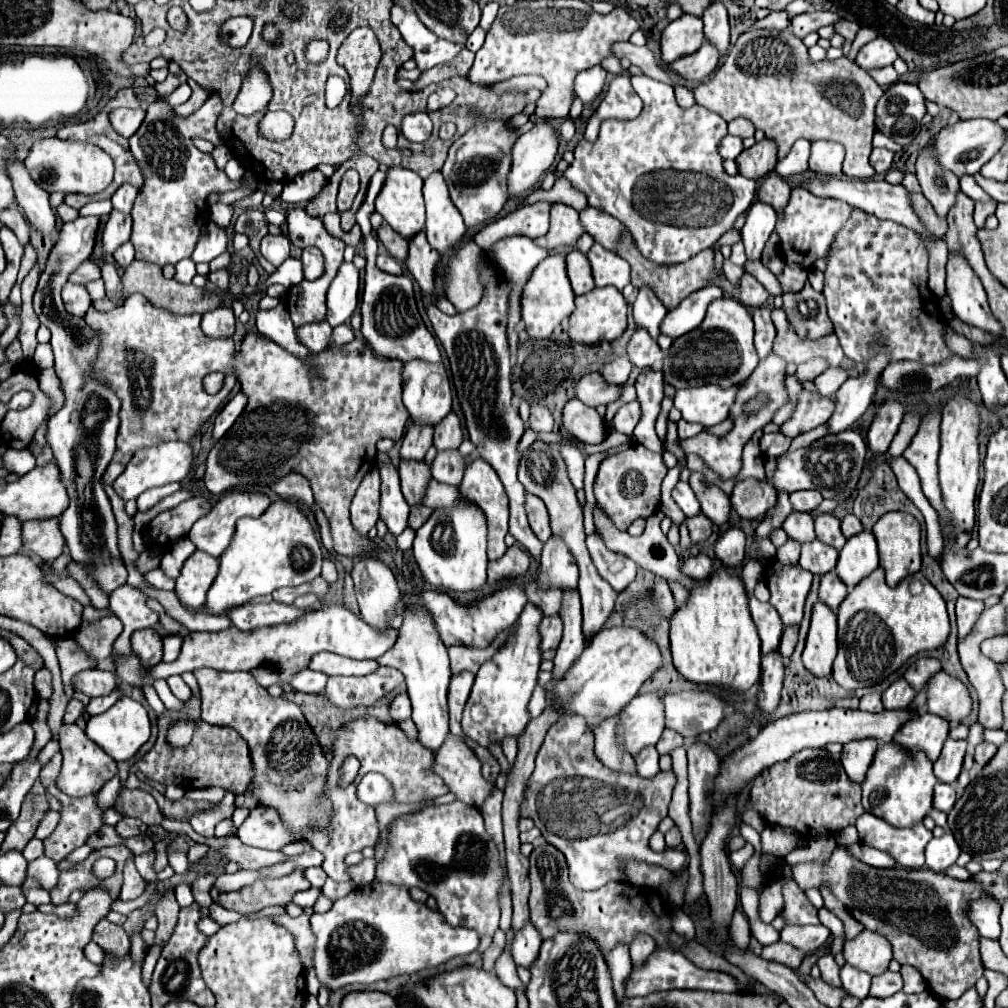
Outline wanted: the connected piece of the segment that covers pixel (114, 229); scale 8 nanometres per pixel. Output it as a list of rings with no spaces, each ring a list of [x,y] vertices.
[[[112,211],[110,219],[102,231],[102,253],[104,255],[114,255],[114,251],[130,241],[132,233],[132,217],[124,215],[120,211]]]

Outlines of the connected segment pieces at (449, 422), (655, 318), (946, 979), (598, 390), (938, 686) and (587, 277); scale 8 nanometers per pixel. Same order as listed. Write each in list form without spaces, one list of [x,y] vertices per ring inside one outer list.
[[[450,413],[434,429],[434,447],[438,451],[454,451],[460,447],[460,443],[462,443],[460,419],[454,413]]]
[[[650,287],[638,289],[638,299],[634,303],[634,319],[638,327],[648,329],[652,337],[658,337],[658,325],[664,319],[666,309]]]
[[[836,847],[826,865],[792,865],[792,879],[804,891],[828,883],[856,921],[892,943],[894,959],[900,965],[912,965],[922,973],[938,999],[958,999],[983,976],[978,929],[964,913],[970,901],[986,895],[978,883],[950,879],[930,869],[874,869],[850,857],[844,847]]]
[[[588,373],[588,375],[584,375],[584,379],[580,379],[580,383],[576,383],[574,397],[580,399],[582,403],[586,403],[588,407],[596,407],[600,403],[606,405],[606,403],[618,399],[620,391],[616,385],[606,383],[600,373]]]
[[[940,669],[924,689],[930,713],[940,715],[950,723],[960,723],[970,713],[972,699],[968,687],[958,677],[952,677]]]
[[[572,249],[566,255],[566,267],[568,267],[568,277],[576,295],[584,295],[596,287],[592,279],[592,267],[588,263],[588,257],[582,251]]]

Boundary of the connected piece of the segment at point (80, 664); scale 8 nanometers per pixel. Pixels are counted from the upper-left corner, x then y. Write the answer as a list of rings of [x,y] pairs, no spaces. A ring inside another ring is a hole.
[[[74,637],[68,639],[54,639],[56,641],[56,653],[58,653],[58,661],[60,661],[60,669],[62,669],[62,687],[64,687],[64,695],[70,699],[74,695],[74,687],[72,687],[72,677],[84,669],[94,669],[96,661],[92,661],[90,657],[86,657],[82,651],[78,651]]]

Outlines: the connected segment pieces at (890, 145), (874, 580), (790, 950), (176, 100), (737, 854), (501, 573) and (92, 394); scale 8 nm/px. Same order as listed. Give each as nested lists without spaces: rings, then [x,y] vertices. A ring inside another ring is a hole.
[[[880,131],[874,135],[872,145],[874,145],[874,147],[886,147],[886,149],[890,149],[890,151],[900,151],[900,149],[902,149],[896,141],[892,141],[888,135],[884,135],[884,133],[880,133]]]
[[[878,567],[852,587],[838,609],[838,655],[832,675],[848,691],[872,687],[898,671],[912,655],[940,647],[948,639],[948,633],[946,601],[922,573],[902,579],[896,587],[888,587],[884,569]]]
[[[778,941],[778,943],[772,943],[772,945],[764,947],[760,957],[766,959],[766,961],[782,963],[782,965],[788,965],[790,969],[796,969],[796,967],[800,967],[800,963],[806,957],[806,953],[796,949],[796,947],[792,947],[792,945],[788,945],[788,943]]]
[[[184,83],[184,85],[180,85],[176,91],[172,91],[170,95],[166,95],[166,103],[168,103],[170,107],[176,107],[176,105],[188,101],[190,95],[192,95],[192,89],[190,89],[188,83]]]
[[[746,845],[744,849],[740,849],[740,851],[734,851],[734,853],[730,853],[730,861],[732,861],[732,865],[736,867],[736,869],[742,869],[744,865],[746,865],[746,861],[752,857],[752,853],[754,853],[754,849],[752,849],[752,845]]]
[[[508,547],[502,559],[488,563],[488,583],[494,585],[502,579],[520,579],[530,569],[530,555],[520,547]]]
[[[78,217],[70,223],[64,223],[40,275],[40,283],[34,293],[34,311],[40,323],[46,325],[52,333],[50,345],[54,351],[54,369],[66,397],[64,407],[48,419],[46,427],[46,441],[54,451],[54,459],[62,471],[62,481],[66,483],[70,497],[68,509],[60,515],[60,529],[64,531],[72,561],[88,567],[88,575],[110,597],[114,589],[126,585],[128,577],[122,555],[118,551],[118,523],[112,513],[110,499],[102,487],[102,475],[116,451],[120,399],[108,387],[108,383],[98,379],[94,371],[96,353],[100,351],[100,337],[92,331],[92,327],[86,327],[84,321],[68,315],[60,299],[60,291],[68,281],[68,275],[90,257],[98,223],[98,217]]]

